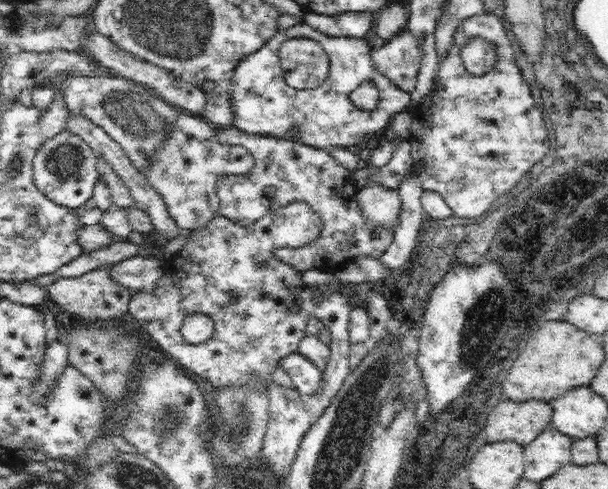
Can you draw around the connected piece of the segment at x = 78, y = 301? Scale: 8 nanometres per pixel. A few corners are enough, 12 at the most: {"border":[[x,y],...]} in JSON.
{"border":[[112,264],[47,287],[61,310],[85,319],[128,318],[131,292]]}

